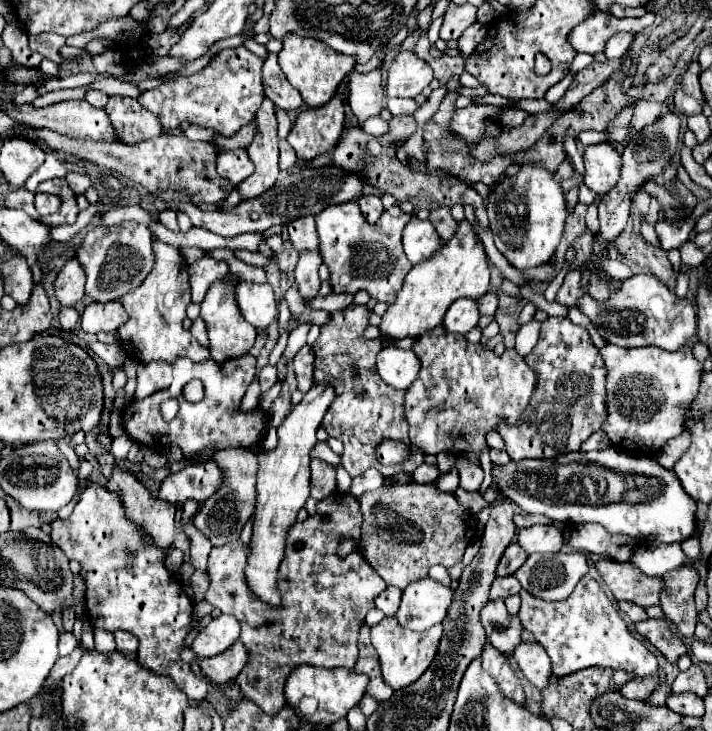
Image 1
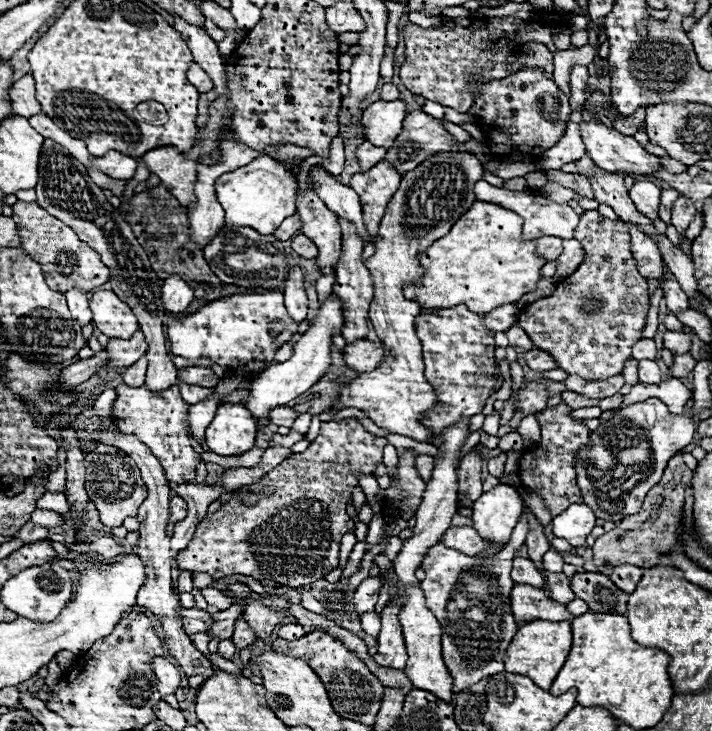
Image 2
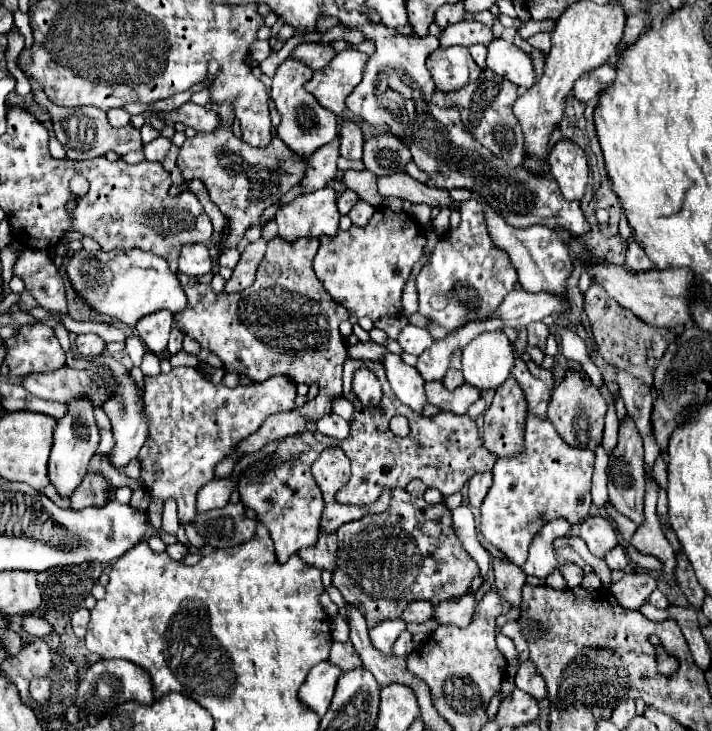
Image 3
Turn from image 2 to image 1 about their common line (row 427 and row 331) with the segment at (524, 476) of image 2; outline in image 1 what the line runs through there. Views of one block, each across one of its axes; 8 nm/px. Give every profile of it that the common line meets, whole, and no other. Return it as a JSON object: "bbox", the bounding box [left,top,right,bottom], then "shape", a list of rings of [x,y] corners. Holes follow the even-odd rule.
{"bbox":[498,318,606,462],"shape":[[[548,318],[542,322],[538,344],[524,356],[524,360],[538,372],[538,384],[520,422],[514,426],[506,426],[502,422],[498,428],[502,440],[506,442],[508,456],[518,462],[524,458],[554,458],[558,454],[578,452],[582,442],[600,430],[600,424],[606,420],[606,368],[588,332],[582,326],[572,324],[568,318]]]}

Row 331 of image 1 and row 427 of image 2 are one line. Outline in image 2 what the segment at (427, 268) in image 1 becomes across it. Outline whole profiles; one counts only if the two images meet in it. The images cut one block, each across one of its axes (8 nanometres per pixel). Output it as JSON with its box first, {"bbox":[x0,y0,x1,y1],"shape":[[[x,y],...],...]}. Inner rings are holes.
{"bbox":[320,152,482,442],"shape":[[[444,152],[422,162],[414,170],[406,172],[400,188],[390,198],[386,214],[380,222],[378,236],[374,240],[376,254],[368,258],[368,270],[374,284],[374,300],[370,304],[370,322],[378,338],[386,346],[386,358],[380,368],[362,372],[350,384],[340,388],[338,405],[320,414],[321,422],[331,421],[336,411],[344,408],[360,408],[368,418],[384,430],[400,436],[414,438],[418,442],[430,442],[434,438],[430,428],[424,428],[420,414],[436,406],[436,392],[424,376],[422,348],[416,336],[416,318],[422,312],[418,302],[406,300],[402,288],[416,284],[424,276],[420,266],[420,254],[432,246],[434,240],[448,234],[454,222],[476,202],[474,184],[482,180],[480,160],[470,152]],[[343,404],[344,406],[341,406]]]}

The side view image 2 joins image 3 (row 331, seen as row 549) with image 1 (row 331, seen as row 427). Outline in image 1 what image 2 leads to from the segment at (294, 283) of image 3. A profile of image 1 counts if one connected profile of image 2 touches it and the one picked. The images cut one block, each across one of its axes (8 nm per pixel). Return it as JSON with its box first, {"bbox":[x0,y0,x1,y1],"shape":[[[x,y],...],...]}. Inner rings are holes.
{"bbox":[312,304,424,478],"shape":[[[354,304],[342,312],[334,312],[330,324],[320,328],[320,338],[312,346],[316,354],[314,382],[330,382],[336,390],[336,398],[322,420],[322,428],[328,432],[328,436],[342,440],[342,466],[352,478],[364,474],[368,468],[378,468],[384,476],[394,476],[398,472],[412,474],[424,462],[424,454],[408,440],[408,422],[404,418],[404,390],[396,390],[384,384],[376,372],[376,354],[380,352],[382,342],[362,338],[368,316],[370,312],[366,306]],[[352,362],[358,364],[360,374],[356,378],[352,378]],[[384,440],[394,440],[410,446],[410,458],[398,466],[382,466],[376,460],[374,450]]]}

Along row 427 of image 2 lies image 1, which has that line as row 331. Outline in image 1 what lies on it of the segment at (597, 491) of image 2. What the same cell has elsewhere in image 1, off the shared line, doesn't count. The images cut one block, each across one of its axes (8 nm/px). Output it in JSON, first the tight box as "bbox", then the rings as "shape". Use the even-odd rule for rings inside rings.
{"bbox":[578,274,696,350],"shape":[[[636,274],[630,280],[624,280],[622,288],[612,292],[608,302],[596,302],[590,296],[584,296],[578,304],[580,312],[592,320],[602,338],[622,348],[658,346],[664,350],[678,350],[696,332],[694,306],[686,298],[678,298],[654,274]]]}

